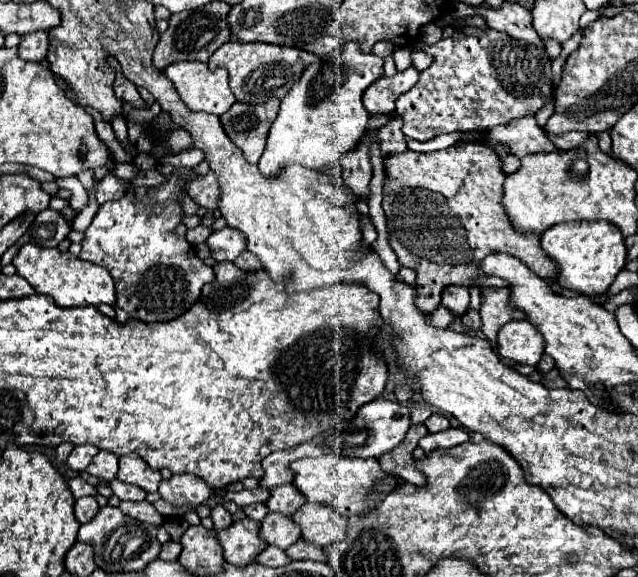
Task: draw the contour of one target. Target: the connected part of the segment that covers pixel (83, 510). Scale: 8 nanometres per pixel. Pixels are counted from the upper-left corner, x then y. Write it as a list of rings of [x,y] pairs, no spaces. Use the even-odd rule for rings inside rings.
[[[84,496],[84,498],[78,498],[76,504],[74,504],[74,516],[80,524],[88,522],[94,514],[98,512],[98,502],[94,496]]]

